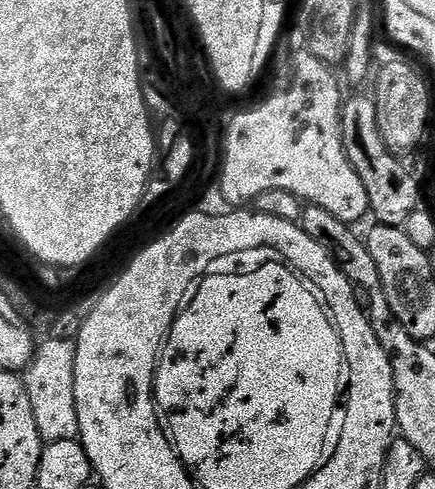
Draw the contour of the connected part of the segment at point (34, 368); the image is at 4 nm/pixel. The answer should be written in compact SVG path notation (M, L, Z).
M49 336L48 341L40 341L32 364L23 370L24 390L34 411L34 423L38 423L41 442L75 441L78 431L78 407L74 403L74 359L76 342L72 339L58 339Z

